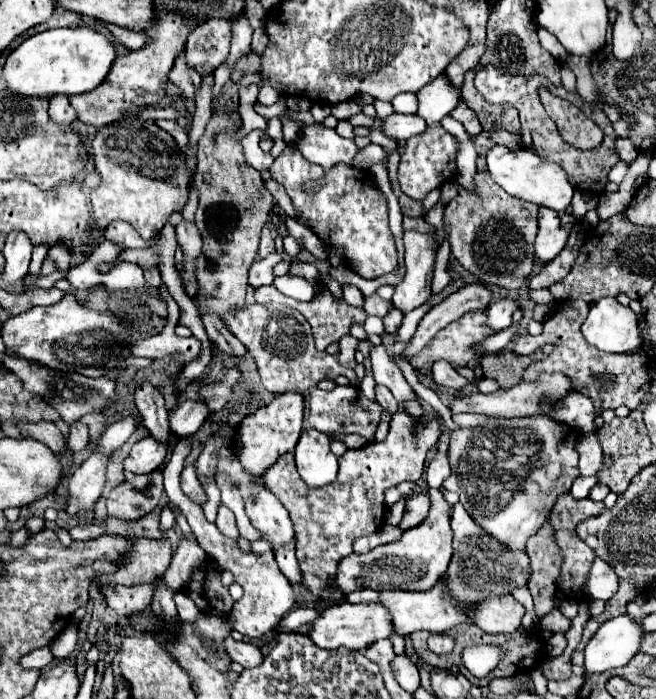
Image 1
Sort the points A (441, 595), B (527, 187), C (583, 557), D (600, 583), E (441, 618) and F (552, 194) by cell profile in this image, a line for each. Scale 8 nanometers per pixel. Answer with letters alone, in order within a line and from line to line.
A E
B F
C
D

